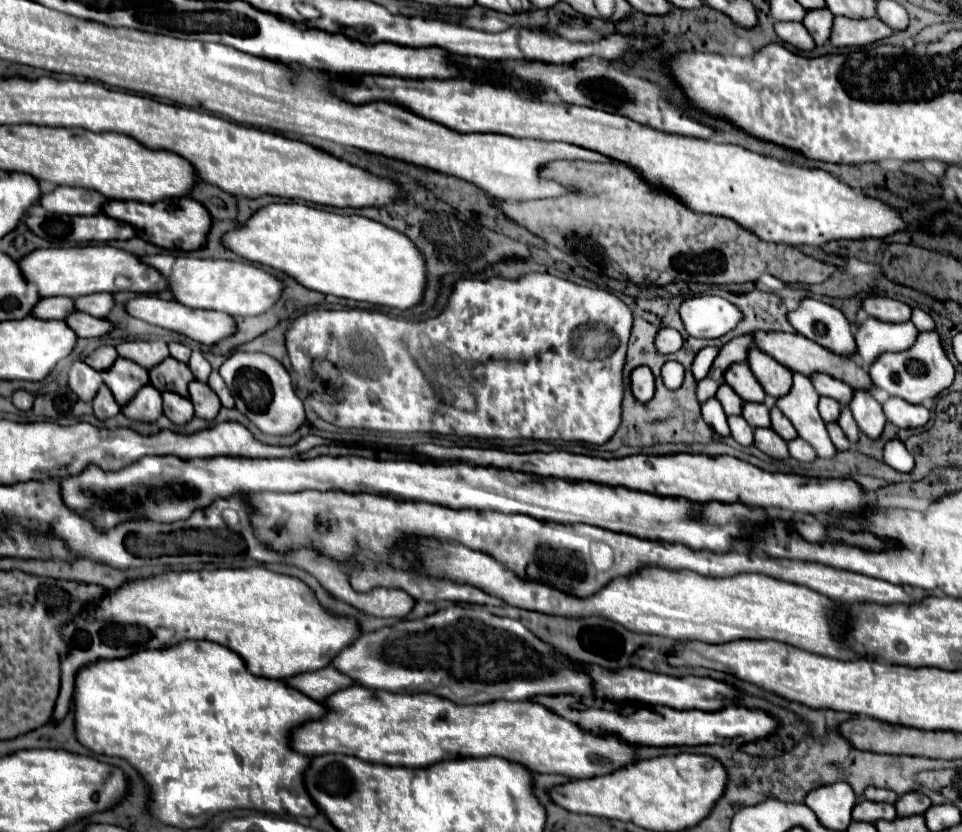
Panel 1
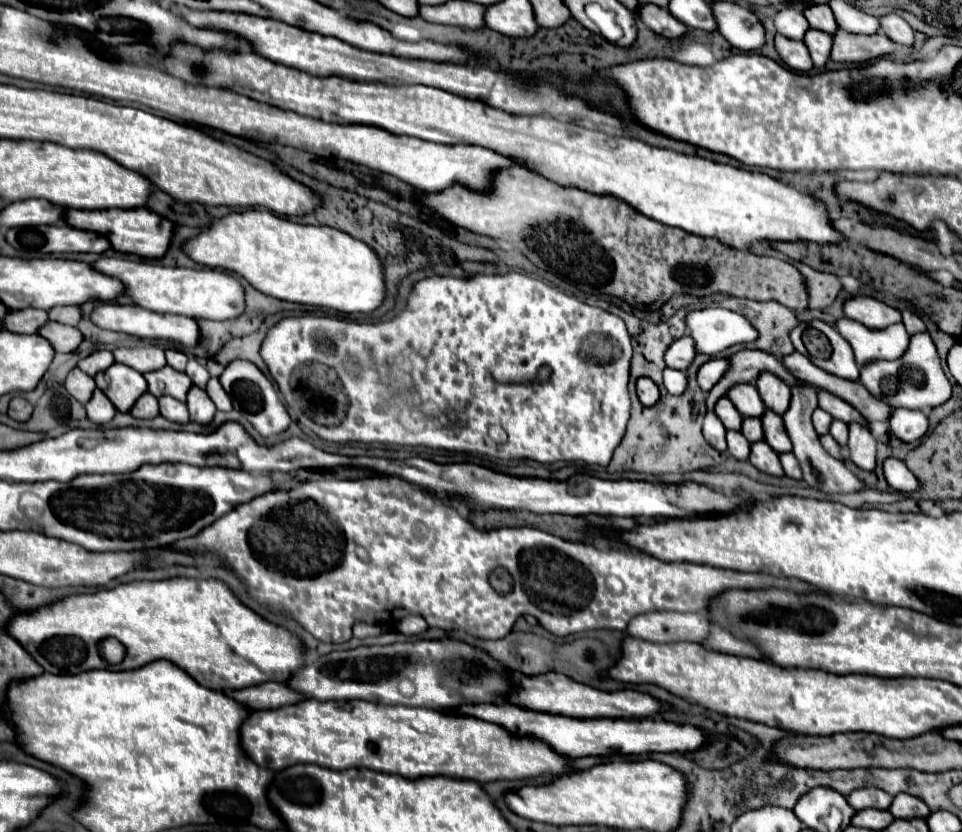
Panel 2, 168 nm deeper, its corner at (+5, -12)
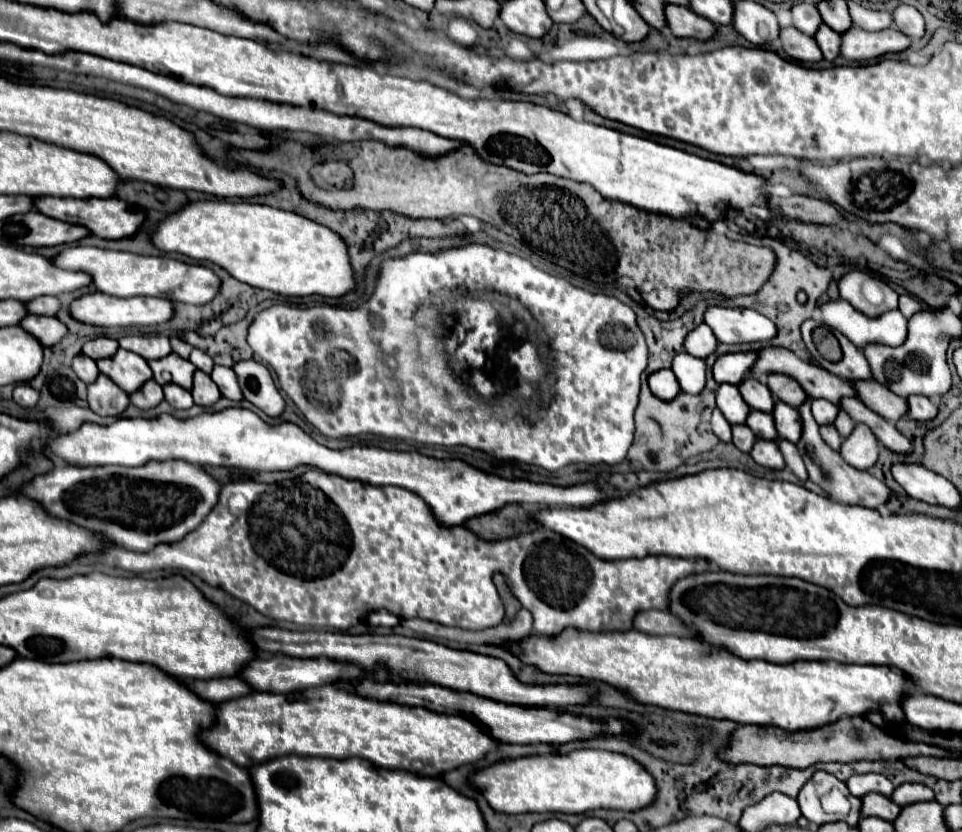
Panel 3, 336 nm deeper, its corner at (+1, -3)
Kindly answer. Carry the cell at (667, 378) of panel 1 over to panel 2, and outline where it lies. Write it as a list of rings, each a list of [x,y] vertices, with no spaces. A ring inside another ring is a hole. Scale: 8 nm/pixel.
[[[665,368],[665,372],[663,372],[663,384],[665,384],[667,392],[671,392],[671,394],[683,394],[685,388],[687,388],[687,374],[683,370]]]

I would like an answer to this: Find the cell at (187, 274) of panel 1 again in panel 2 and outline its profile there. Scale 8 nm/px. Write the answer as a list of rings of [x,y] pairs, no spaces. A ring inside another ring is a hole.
[[[99,258],[91,264],[97,272],[113,276],[123,284],[123,294],[133,300],[133,304],[153,310],[183,314],[189,318],[207,318],[207,320],[229,320],[245,312],[245,294],[241,284],[223,272],[211,268],[167,268],[159,264],[123,260],[123,258]]]

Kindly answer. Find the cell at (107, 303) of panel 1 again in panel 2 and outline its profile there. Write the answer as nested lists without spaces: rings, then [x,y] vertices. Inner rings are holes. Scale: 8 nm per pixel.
[[[55,306],[47,314],[49,320],[59,324],[69,324],[69,326],[75,326],[81,320],[81,310],[77,306]]]

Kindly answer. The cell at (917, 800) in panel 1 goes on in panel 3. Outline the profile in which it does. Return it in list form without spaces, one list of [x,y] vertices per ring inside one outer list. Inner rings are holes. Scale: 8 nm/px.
[[[903,783],[903,785],[899,785],[893,791],[891,799],[899,807],[905,807],[905,805],[913,805],[913,803],[919,803],[919,801],[931,801],[935,797],[933,797],[933,791],[927,789],[925,785],[919,785],[919,783]]]

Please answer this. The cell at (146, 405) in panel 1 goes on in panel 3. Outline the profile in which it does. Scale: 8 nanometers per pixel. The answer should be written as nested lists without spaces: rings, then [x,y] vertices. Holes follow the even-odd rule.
[[[153,379],[147,381],[139,391],[131,393],[131,403],[139,409],[153,409],[163,401],[163,391],[161,385],[157,385]]]

